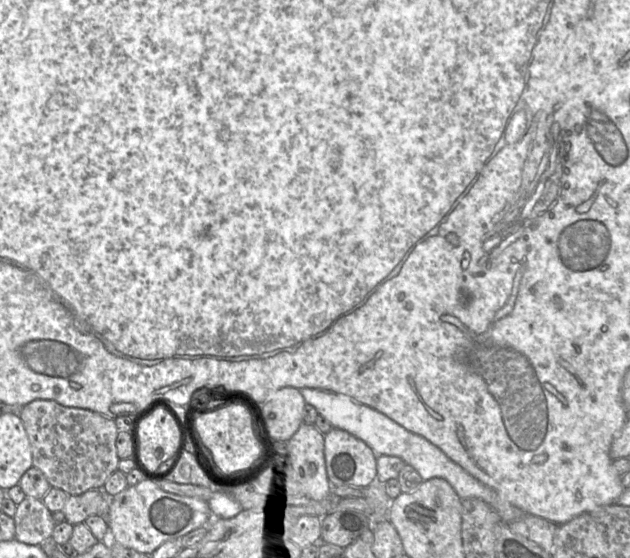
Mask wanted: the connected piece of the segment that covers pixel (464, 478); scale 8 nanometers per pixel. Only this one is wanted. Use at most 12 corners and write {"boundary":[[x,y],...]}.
{"boundary":[[299,390],[333,428],[511,523],[527,514],[426,438],[345,394]]}

